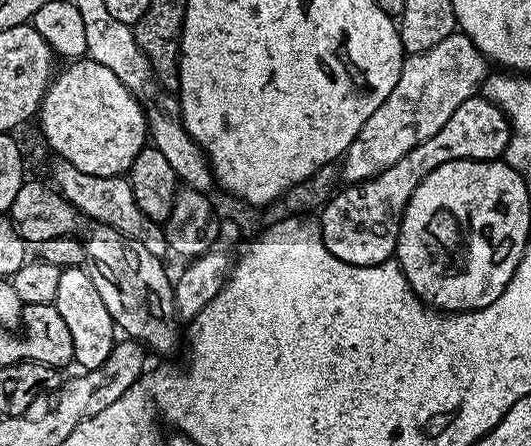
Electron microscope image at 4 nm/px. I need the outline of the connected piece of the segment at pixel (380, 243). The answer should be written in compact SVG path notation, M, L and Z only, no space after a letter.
M483 97L463 101L463 105L459 105L451 117L447 117L447 125L443 125L435 137L427 137L427 141L415 145L415 149L399 157L391 169L379 173L373 179L342 186L342 191L338 190L320 208L321 236L327 249L339 257L339 261L360 267L374 267L390 262L397 249L399 225L405 206L411 193L415 193L419 181L423 181L427 173L439 169L439 165L447 165L447 161L500 160L509 144L510 134L509 119L494 103Z

